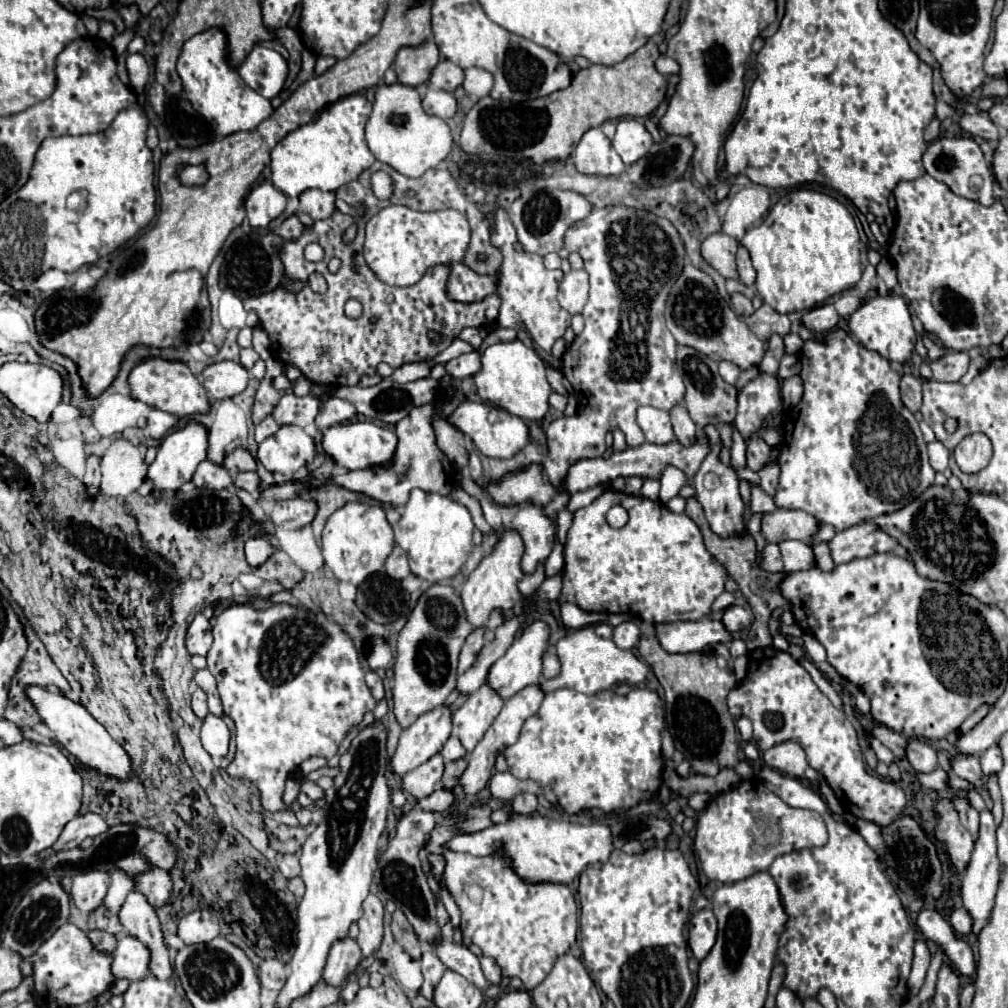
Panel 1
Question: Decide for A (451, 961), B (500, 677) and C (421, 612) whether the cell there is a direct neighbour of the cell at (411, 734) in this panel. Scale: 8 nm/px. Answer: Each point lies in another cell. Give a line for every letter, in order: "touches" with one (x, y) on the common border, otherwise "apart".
A: apart
B: apart
C: touches (422, 713)

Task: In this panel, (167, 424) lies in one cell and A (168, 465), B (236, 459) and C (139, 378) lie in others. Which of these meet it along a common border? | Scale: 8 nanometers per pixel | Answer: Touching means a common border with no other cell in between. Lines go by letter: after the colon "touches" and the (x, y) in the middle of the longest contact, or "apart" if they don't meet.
A: touches (166, 436)
B: apart
C: touches (164, 411)

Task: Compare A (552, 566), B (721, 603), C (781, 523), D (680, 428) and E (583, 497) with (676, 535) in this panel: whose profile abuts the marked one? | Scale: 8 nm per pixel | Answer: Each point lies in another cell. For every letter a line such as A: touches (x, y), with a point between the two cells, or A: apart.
A: touches (563, 555)
B: touches (715, 599)
C: apart
D: apart
E: touches (591, 501)

